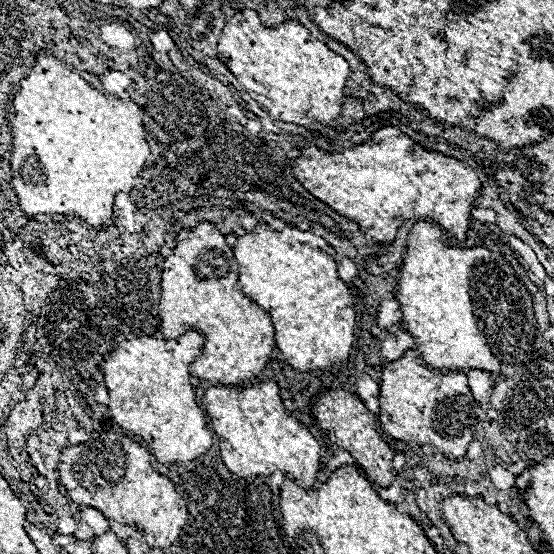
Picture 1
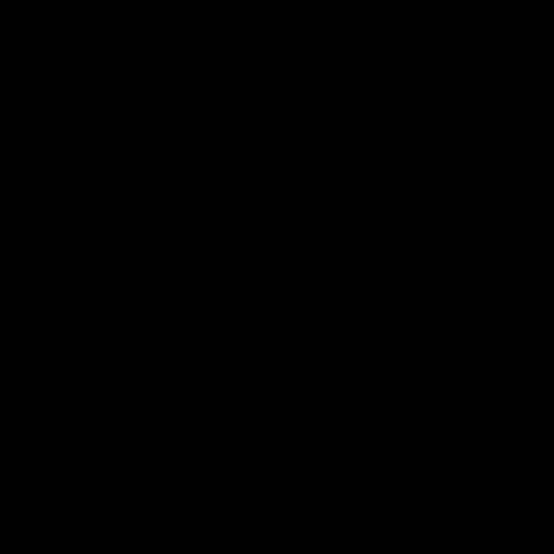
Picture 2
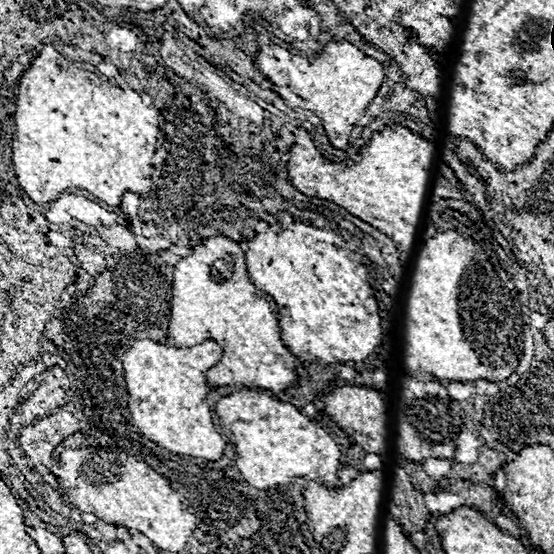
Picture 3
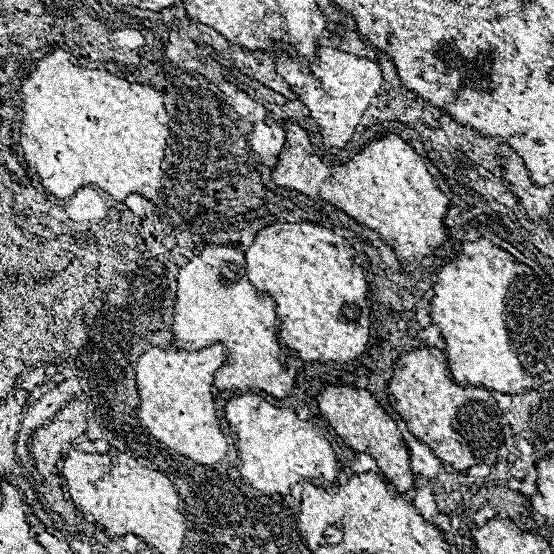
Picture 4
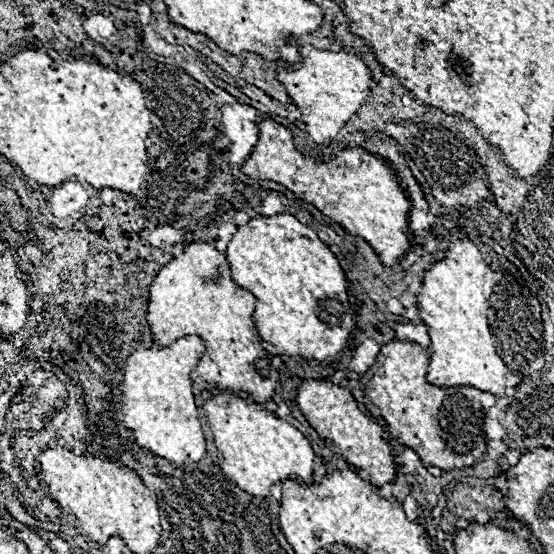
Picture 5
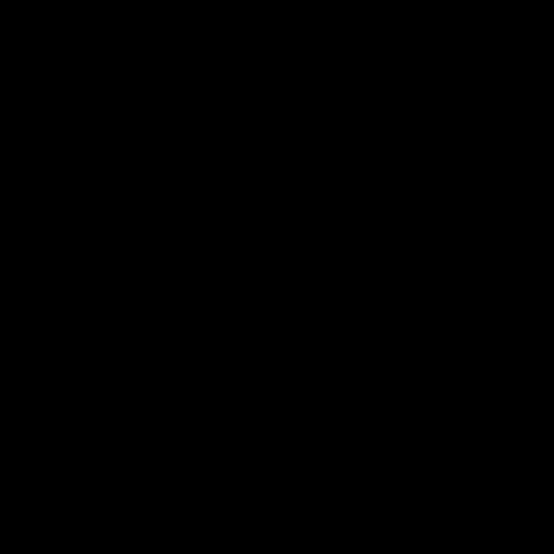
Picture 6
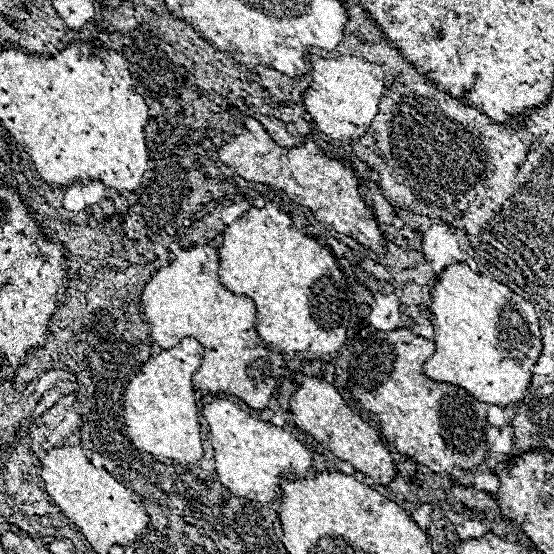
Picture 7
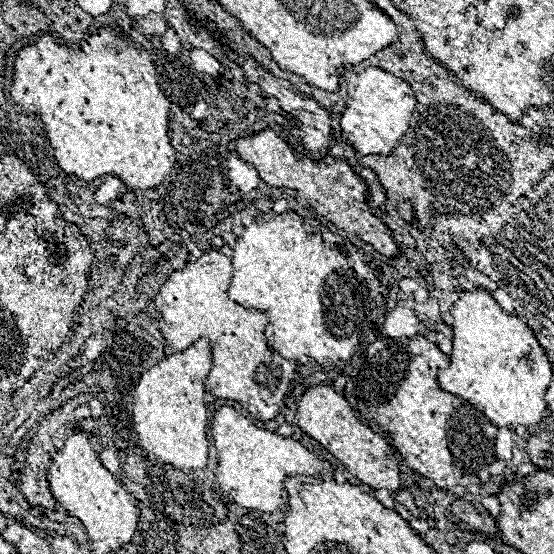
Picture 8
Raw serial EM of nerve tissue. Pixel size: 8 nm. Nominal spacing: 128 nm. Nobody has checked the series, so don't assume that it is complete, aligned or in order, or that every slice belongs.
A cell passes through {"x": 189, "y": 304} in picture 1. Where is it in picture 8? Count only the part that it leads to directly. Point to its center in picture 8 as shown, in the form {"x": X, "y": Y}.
{"x": 194, "y": 303}

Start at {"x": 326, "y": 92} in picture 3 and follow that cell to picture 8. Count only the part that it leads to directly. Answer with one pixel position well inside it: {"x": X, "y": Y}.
{"x": 379, "y": 106}

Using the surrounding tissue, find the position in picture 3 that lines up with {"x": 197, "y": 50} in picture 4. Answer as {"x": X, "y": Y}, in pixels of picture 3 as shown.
{"x": 185, "y": 47}

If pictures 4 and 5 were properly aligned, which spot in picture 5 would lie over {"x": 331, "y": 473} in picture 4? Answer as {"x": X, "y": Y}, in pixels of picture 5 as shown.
{"x": 312, "y": 470}

